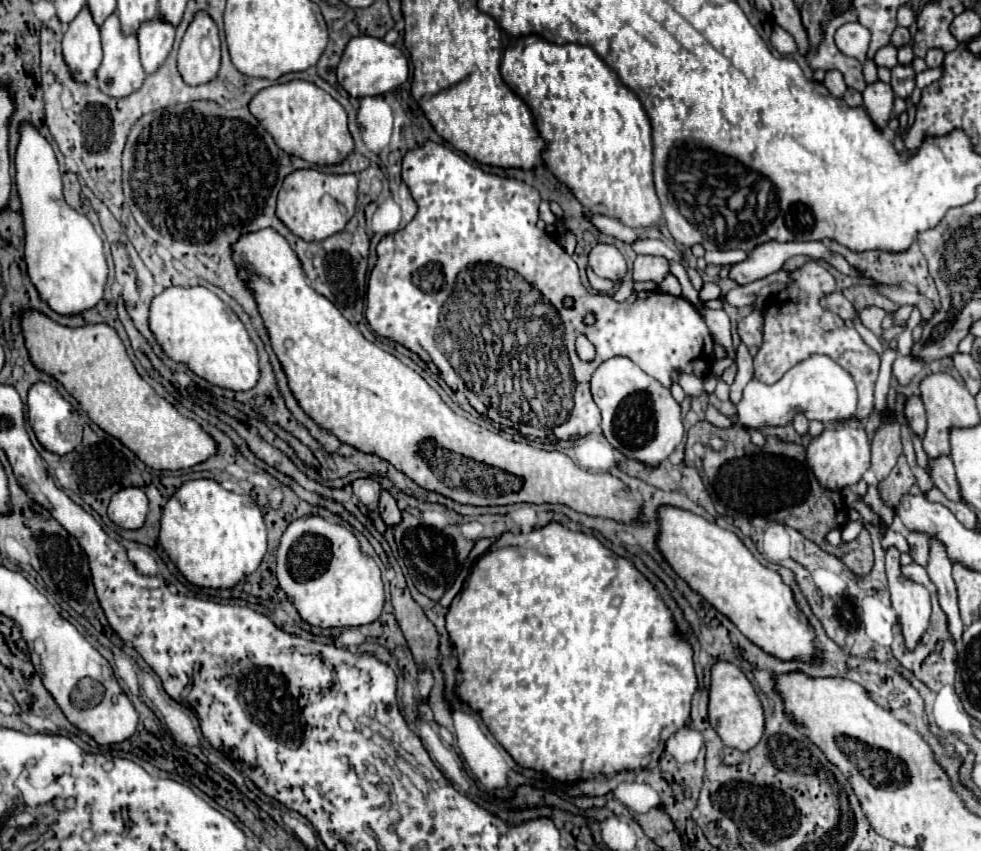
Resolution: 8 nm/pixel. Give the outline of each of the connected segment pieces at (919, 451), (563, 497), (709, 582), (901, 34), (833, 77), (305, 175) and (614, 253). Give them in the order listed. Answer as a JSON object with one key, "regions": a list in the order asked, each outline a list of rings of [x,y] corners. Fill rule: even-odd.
{"regions":[[[[913,436],[913,444],[915,444],[915,454],[917,454],[917,464],[923,468],[923,470],[927,470],[927,472],[931,472],[929,468],[929,456],[925,454],[925,450],[923,450],[923,446],[921,446],[921,438],[919,436]]],[[[263,228],[259,232],[249,232],[235,242],[231,248],[235,256],[235,268],[239,280],[255,292],[255,302],[265,324],[265,330],[271,338],[271,346],[277,354],[277,360],[283,366],[287,384],[299,402],[299,406],[311,416],[325,432],[331,432],[341,442],[355,446],[365,454],[375,454],[405,476],[409,476],[421,488],[443,494],[455,502],[471,506],[501,506],[501,504],[565,504],[577,512],[589,516],[611,518],[617,522],[633,522],[639,514],[639,504],[631,490],[615,476],[599,472],[591,474],[581,470],[573,460],[561,452],[545,452],[531,448],[527,442],[516,442],[503,434],[495,433],[479,424],[469,422],[463,416],[457,416],[441,396],[421,378],[421,376],[397,376],[397,368],[405,368],[393,354],[381,350],[369,342],[343,314],[319,292],[307,284],[307,276],[299,258],[287,240],[273,228]],[[377,370],[389,370],[393,376],[379,376]]],[[[675,506],[659,508],[657,524],[657,548],[665,562],[693,592],[727,616],[753,644],[781,660],[811,662],[819,658],[813,628],[799,612],[793,592],[783,584],[777,572],[761,566],[733,532]]],[[[899,26],[899,28],[893,32],[893,36],[891,36],[891,44],[893,44],[895,48],[901,48],[901,46],[911,44],[911,42],[913,42],[913,40],[911,40],[911,34],[909,34],[909,30],[903,28],[903,26]]],[[[837,70],[827,72],[823,84],[825,84],[825,88],[827,88],[835,98],[843,98],[843,94],[845,94],[845,90],[847,90],[847,86],[845,86],[845,82],[843,82],[843,76],[841,76]]],[[[319,170],[291,172],[279,190],[277,218],[299,238],[313,242],[325,240],[345,228],[355,214],[357,176],[355,174],[325,174]]],[[[597,244],[589,252],[589,268],[601,278],[611,278],[617,282],[621,282],[627,274],[627,262],[623,254],[611,244]]]]}

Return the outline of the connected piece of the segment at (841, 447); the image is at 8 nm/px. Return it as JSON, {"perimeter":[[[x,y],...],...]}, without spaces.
{"perimeter":[[[851,418],[847,422],[837,422],[835,426],[825,428],[821,436],[811,440],[807,448],[807,464],[811,464],[811,470],[815,472],[815,478],[819,480],[819,484],[823,484],[823,488],[843,490],[861,480],[861,476],[869,468],[869,454],[871,444],[865,434],[863,422]]]}

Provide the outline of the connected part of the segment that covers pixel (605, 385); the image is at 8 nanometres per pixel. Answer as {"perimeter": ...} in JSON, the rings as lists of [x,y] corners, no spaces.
{"perimeter":[[[611,358],[597,366],[591,380],[593,400],[601,410],[601,428],[607,442],[633,460],[643,460],[647,468],[659,466],[683,440],[681,408],[671,392],[655,378],[647,376],[627,358]]]}

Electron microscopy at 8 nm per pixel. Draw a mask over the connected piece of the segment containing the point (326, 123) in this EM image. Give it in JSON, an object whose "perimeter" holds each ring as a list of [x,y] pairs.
{"perimeter":[[[291,80],[259,90],[249,104],[251,114],[273,136],[275,144],[297,158],[325,166],[343,162],[353,150],[353,138],[347,128],[347,112],[325,90],[305,80]]]}

